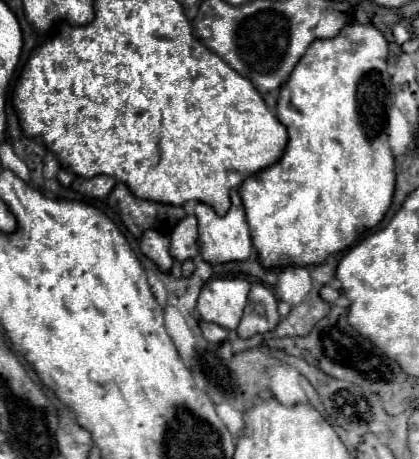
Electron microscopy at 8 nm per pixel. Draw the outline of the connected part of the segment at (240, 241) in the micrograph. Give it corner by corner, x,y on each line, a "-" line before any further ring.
237,190
231,194
231,208
225,216
217,216
211,206
201,204
201,202
195,208
195,216
199,220
199,238
197,238
199,254
205,262
225,264
225,262
243,262
243,260
249,258
253,244
251,244
249,224
247,224
247,218
245,218
241,196
239,196

